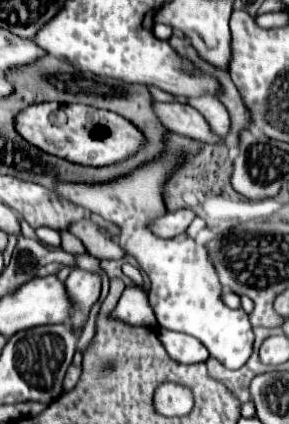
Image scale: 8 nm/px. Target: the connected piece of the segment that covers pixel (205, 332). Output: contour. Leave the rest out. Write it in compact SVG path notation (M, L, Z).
M172 133L168 137L168 153L166 153L166 157L160 159L160 161L156 161L156 163L152 163L152 165L146 165L146 167L134 171L132 175L126 175L122 179L116 179L112 183L104 183L104 185L60 183L60 187L56 191L64 199L74 201L76 205L82 205L88 211L94 211L94 213L102 215L106 221L112 221L112 223L116 223L120 227L120 241L118 241L120 247L124 251L128 251L132 257L138 259L140 267L146 271L146 275L152 281L152 287L148 291L148 297L150 297L150 305L154 307L154 313L156 313L156 319L158 319L160 327L170 329L170 331L180 331L180 333L186 333L186 335L192 335L192 337L200 339L206 345L206 349L210 351L210 357L218 359L228 369L238 369L252 355L252 343L254 343L252 325L248 321L248 315L242 309L238 309L238 311L228 309L220 301L222 287L220 287L218 275L216 275L216 271L214 271L214 267L212 267L212 263L208 259L206 249L202 245L196 245L194 239L190 239L184 233L178 235L178 239L160 239L160 237L156 237L156 235L152 235L148 231L150 219L160 217L160 215L166 213L164 203L162 203L162 183L164 183L164 179L168 177L168 173L174 169L174 165L180 161L180 157L184 153L196 153L196 151L198 151L198 141Z

